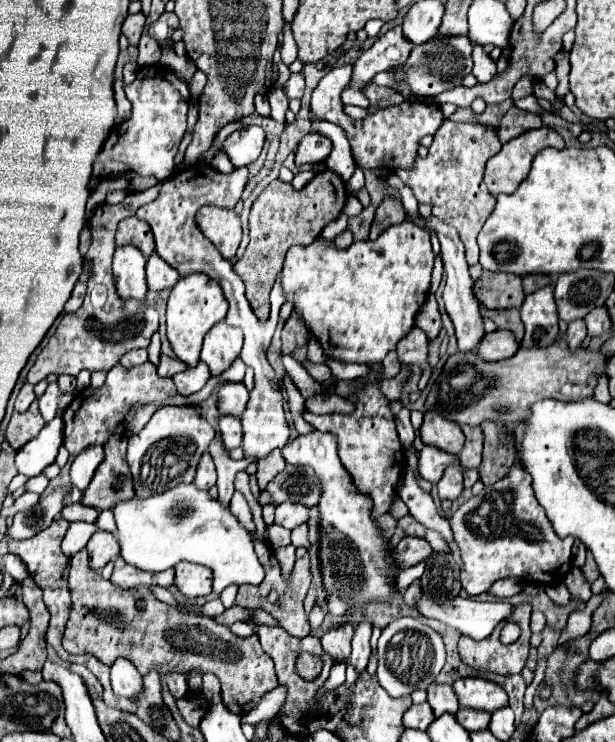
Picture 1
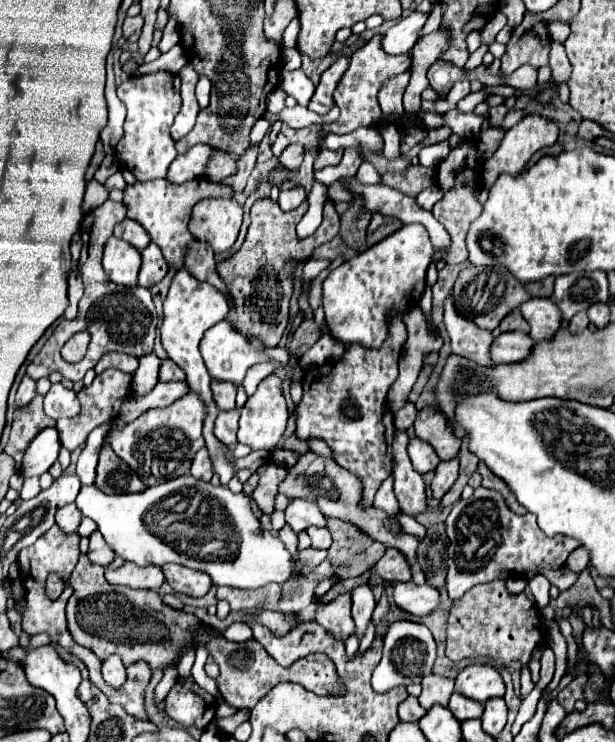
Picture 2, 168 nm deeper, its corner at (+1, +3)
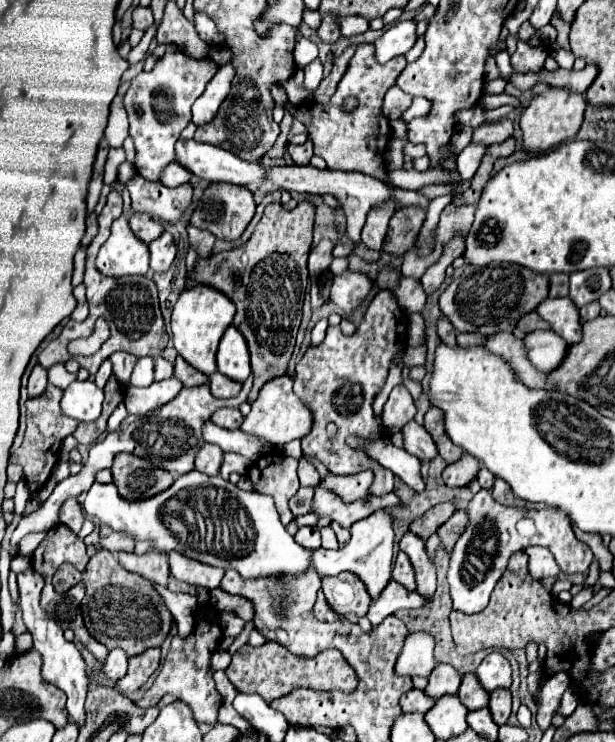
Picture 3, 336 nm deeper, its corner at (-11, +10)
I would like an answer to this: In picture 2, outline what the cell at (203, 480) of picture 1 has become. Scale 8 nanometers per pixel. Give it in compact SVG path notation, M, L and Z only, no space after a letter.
M202 447L196 453L196 457L192 459L190 475L194 475L196 479L202 479L202 481L210 481L212 479L212 459L210 459L206 447Z

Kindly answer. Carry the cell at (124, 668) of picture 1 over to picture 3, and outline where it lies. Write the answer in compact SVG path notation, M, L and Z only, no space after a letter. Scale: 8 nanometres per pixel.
M116 648L116 650L110 650L110 654L106 658L106 666L102 666L102 674L98 676L98 680L110 678L116 682L126 672L128 672L128 654L124 654L124 650Z

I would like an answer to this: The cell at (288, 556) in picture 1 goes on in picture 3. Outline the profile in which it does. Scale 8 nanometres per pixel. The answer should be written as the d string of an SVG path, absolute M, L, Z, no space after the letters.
M398 552L396 562L394 562L394 570L392 570L392 578L396 582L400 582L402 586L408 586L408 590L416 588L416 580L414 580L414 568L410 564L410 558L404 552Z

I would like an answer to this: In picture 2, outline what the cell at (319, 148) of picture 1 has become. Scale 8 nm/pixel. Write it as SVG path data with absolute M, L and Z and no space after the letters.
M290 143L286 149L284 149L284 153L280 155L280 165L282 167L286 167L286 169L290 169L290 171L296 171L298 167L300 167L300 163L302 163L302 157L304 157L304 147L302 145L298 145L298 143Z

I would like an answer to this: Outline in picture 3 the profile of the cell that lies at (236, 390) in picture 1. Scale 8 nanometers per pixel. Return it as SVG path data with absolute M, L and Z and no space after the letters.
M216 372L210 376L210 390L216 398L234 398L240 394L242 390L242 384L240 382L234 382L232 378Z

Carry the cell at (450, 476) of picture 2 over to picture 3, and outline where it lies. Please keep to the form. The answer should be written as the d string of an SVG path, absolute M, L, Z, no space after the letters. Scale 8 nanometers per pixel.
M468 452L462 454L462 458L454 464L448 464L442 472L442 480L446 486L450 488L460 488L460 486L466 486L478 472L478 466L480 462L476 458L472 458Z

